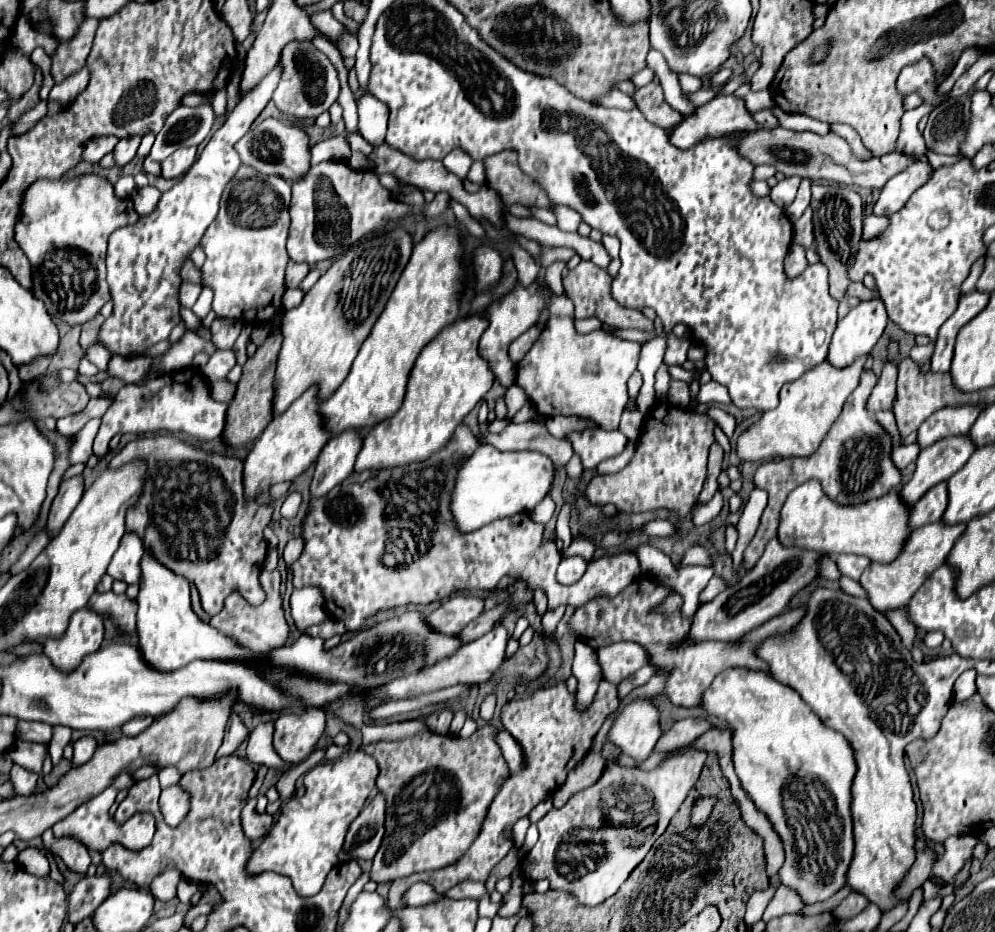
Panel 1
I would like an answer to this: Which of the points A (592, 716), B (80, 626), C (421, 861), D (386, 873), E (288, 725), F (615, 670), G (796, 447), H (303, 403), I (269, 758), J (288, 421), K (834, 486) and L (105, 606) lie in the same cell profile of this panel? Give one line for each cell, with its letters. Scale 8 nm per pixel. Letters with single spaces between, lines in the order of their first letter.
A
B
C D
E
F
G
H J
I
K
L

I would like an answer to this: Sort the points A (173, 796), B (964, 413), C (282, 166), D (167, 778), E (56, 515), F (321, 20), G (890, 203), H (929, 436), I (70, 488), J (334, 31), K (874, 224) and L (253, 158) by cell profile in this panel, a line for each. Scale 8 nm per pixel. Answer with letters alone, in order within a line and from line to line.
A
B H
C L
D
E I
F J
G
K

